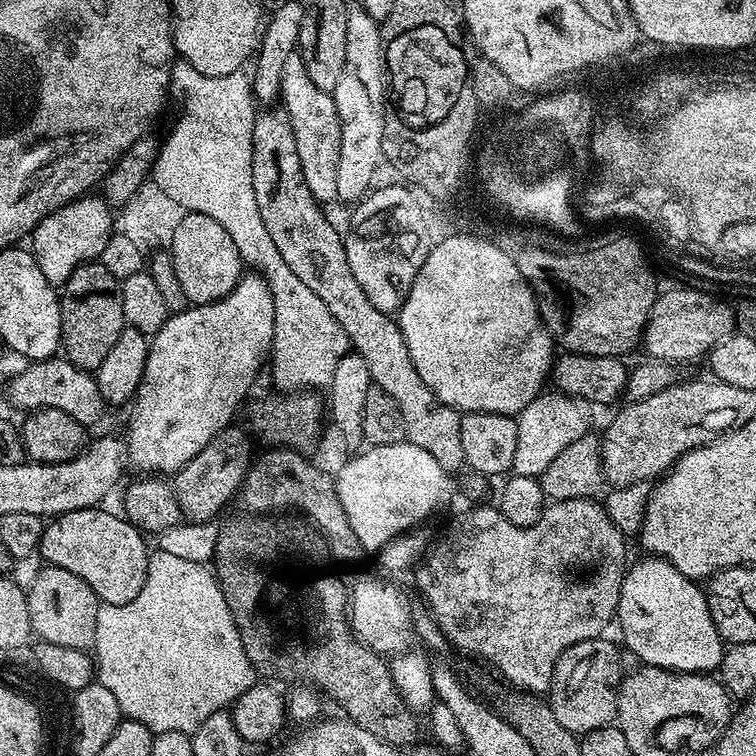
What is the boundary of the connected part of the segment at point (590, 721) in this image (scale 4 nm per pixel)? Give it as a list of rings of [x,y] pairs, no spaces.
[[[608,638],[578,642],[567,647],[555,663],[552,671],[548,703],[554,718],[566,730],[583,734],[590,730],[609,727],[616,719],[616,694],[620,690],[621,649],[608,641]]]

